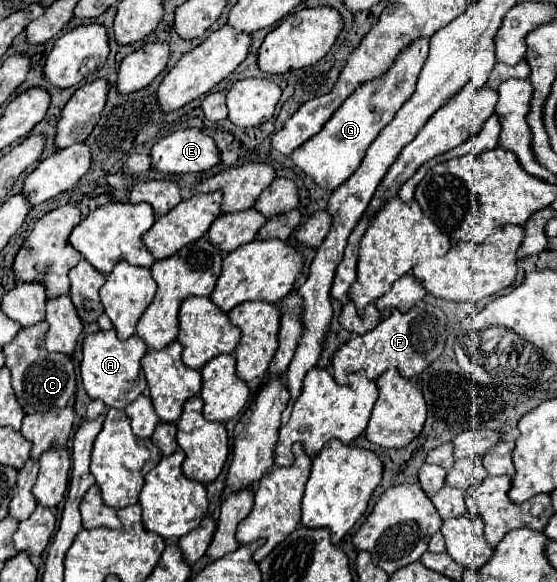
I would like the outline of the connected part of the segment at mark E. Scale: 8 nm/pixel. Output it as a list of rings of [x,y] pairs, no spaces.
[[[199,129],[175,131],[163,137],[153,145],[151,159],[153,169],[165,175],[203,173],[221,161],[215,141]]]

